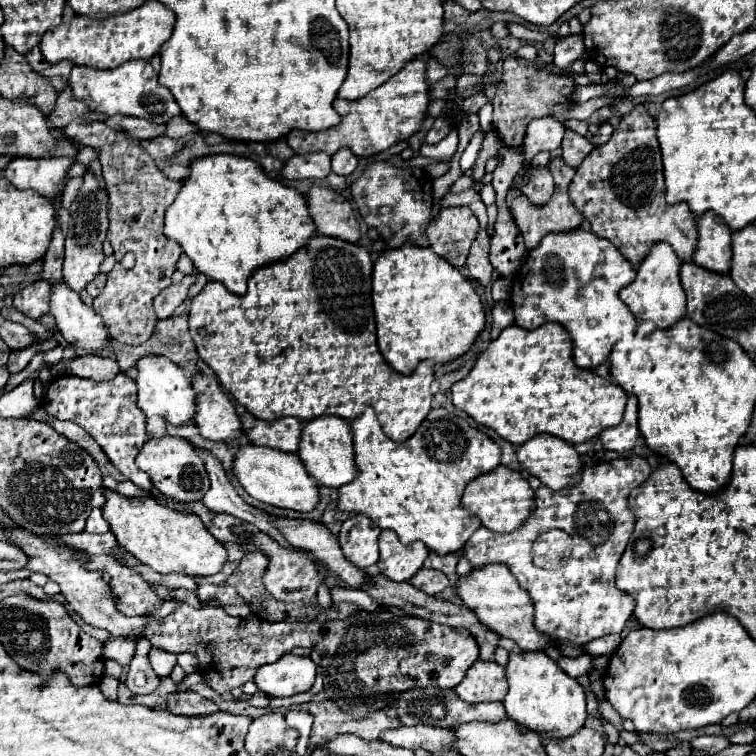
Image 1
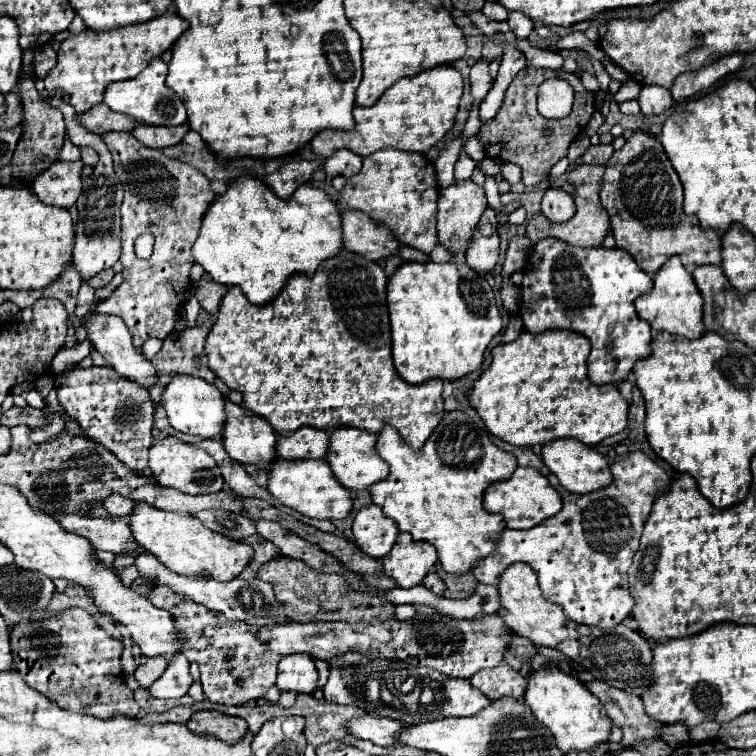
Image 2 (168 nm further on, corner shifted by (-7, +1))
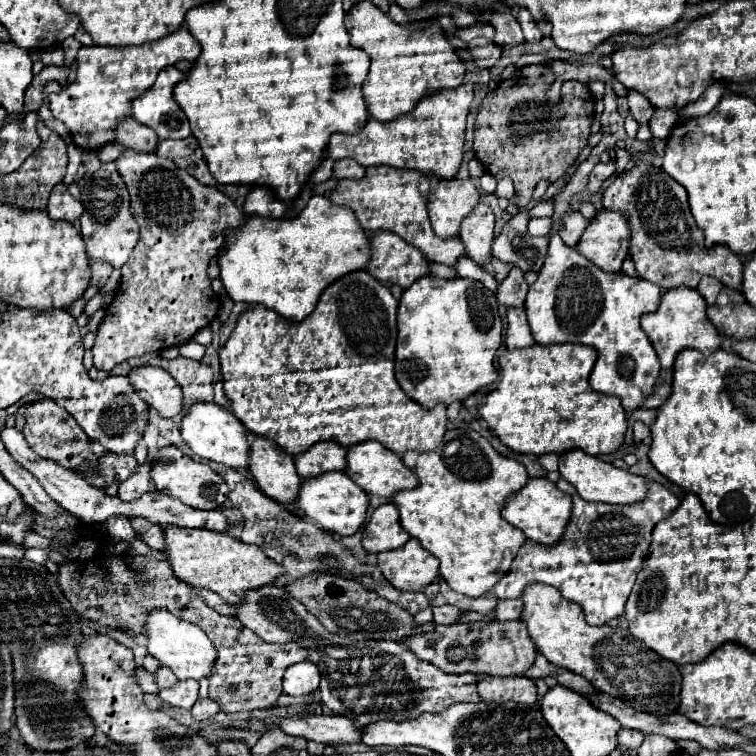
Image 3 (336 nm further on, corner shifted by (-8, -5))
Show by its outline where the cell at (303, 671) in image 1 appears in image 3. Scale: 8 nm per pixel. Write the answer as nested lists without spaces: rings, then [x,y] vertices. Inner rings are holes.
[[[310,661],[296,663],[288,667],[288,671],[284,673],[284,693],[292,697],[300,697],[316,691],[318,683],[320,683],[320,671]]]

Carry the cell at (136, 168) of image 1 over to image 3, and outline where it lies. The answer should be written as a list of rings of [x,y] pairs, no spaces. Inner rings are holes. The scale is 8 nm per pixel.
[[[126,149],[116,165],[130,191],[132,215],[138,221],[140,239],[130,259],[122,267],[120,287],[106,311],[108,317],[104,317],[102,325],[98,327],[96,345],[92,347],[94,367],[102,371],[110,371],[114,365],[124,363],[130,357],[156,353],[166,347],[178,347],[190,341],[202,327],[210,325],[218,317],[220,299],[212,291],[208,265],[224,245],[226,231],[246,223],[246,215],[224,193],[212,187],[204,187],[186,169],[176,169],[170,159],[158,157],[154,153],[138,153]]]

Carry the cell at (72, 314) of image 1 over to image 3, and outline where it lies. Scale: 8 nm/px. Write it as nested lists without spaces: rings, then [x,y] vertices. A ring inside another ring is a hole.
[[[136,367],[128,375],[136,387],[136,393],[158,411],[160,417],[172,419],[184,415],[184,397],[174,379],[156,367]]]

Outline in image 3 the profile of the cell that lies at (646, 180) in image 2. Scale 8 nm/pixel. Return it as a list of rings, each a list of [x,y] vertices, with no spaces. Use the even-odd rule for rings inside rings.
[[[646,163],[634,165],[630,171],[616,177],[602,195],[604,207],[626,213],[628,223],[632,225],[630,259],[634,261],[636,271],[642,279],[652,281],[662,289],[694,289],[704,275],[710,275],[726,287],[732,287],[736,291],[742,289],[742,259],[738,259],[724,245],[716,245],[710,249],[704,247],[704,233],[692,219],[688,195],[680,183],[670,179],[668,173]]]

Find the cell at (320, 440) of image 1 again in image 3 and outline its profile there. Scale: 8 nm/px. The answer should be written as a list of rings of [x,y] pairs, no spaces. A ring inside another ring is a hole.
[[[358,443],[356,447],[348,449],[348,467],[344,471],[348,477],[352,477],[368,495],[384,495],[384,497],[394,497],[398,491],[404,489],[414,489],[418,487],[418,477],[412,473],[412,469],[404,467],[404,461],[400,455],[388,451],[380,443]]]

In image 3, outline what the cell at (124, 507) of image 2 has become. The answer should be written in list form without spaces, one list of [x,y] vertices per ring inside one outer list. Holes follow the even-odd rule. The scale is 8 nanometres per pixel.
[[[146,461],[144,465],[138,465],[136,471],[124,483],[120,483],[118,497],[124,501],[134,501],[140,495],[144,495],[144,491],[148,489],[150,489],[150,461]]]

